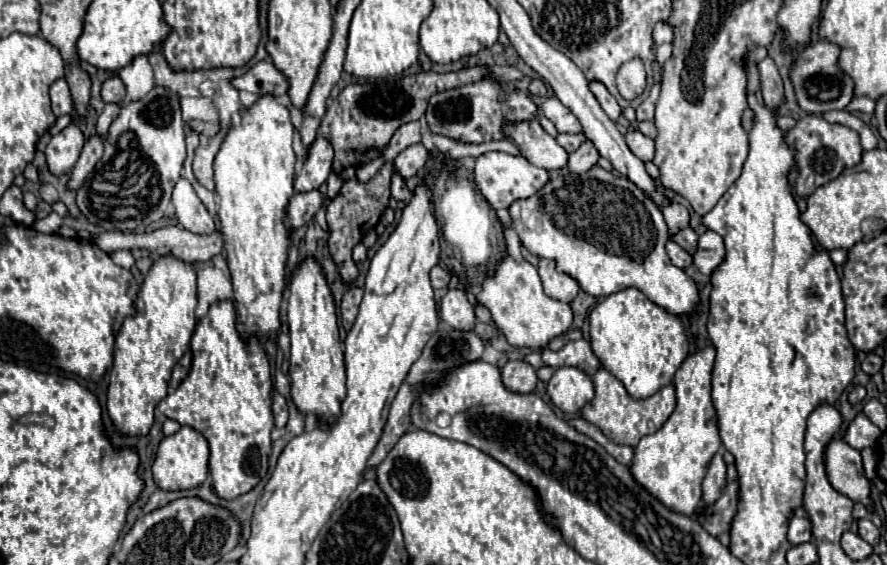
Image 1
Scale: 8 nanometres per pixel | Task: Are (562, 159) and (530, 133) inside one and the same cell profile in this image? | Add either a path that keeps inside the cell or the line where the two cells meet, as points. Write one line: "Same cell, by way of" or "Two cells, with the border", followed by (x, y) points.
Same cell, by way of (537, 155)

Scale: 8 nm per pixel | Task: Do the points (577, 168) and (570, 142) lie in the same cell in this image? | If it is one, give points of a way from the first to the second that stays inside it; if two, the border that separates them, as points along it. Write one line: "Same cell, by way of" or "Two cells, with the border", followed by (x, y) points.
Two cells, with the border (569, 155), (572, 154), (572, 152), (576, 152), (576, 150), (578, 150), (578, 148), (580, 148), (580, 146), (584, 142), (586, 142), (587, 139)

